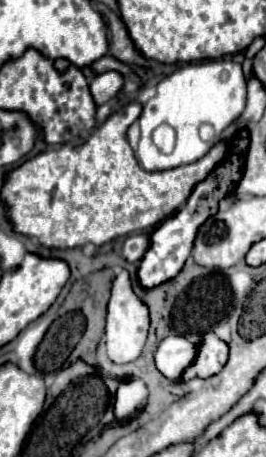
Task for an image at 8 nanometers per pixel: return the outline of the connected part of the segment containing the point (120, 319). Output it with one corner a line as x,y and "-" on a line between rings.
121,270
117,278
113,280
111,295
107,305
107,326
105,326
105,344
107,344
107,354
115,364
127,364
139,358
141,348
147,340
147,328
149,328
149,314
147,306
135,296
131,290
129,274
127,270

